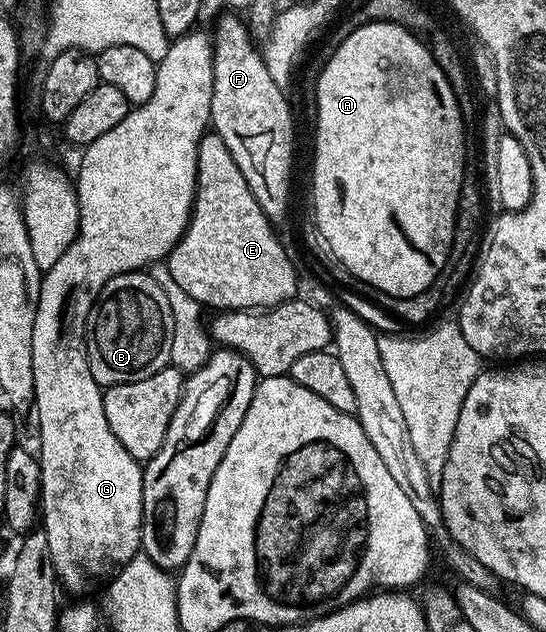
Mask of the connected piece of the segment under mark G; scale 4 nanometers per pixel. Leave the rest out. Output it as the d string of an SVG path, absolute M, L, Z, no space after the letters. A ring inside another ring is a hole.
M193 29L187 35L173 38L168 44L166 57L162 57L156 64L156 80L154 81L154 93L150 93L150 101L133 106L128 115L110 133L102 133L98 141L83 148L80 159L80 176L75 176L74 186L78 205L80 206L80 232L76 234L75 241L54 261L49 271L43 272L40 280L40 300L38 301L38 313L34 317L34 416L40 422L40 511L42 512L42 530L46 533L46 541L50 545L50 557L54 561L56 578L59 586L64 587L72 594L72 597L84 597L87 591L92 591L100 582L111 580L117 571L122 570L131 559L141 550L140 545L140 520L144 518L144 472L141 460L130 457L122 441L110 433L110 424L106 422L106 409L104 408L104 393L100 384L94 381L94 377L88 368L88 349L86 346L86 328L88 314L92 308L92 300L97 293L114 277L124 275L128 271L138 271L147 268L147 263L156 263L163 260L170 252L172 246L184 236L188 228L188 221L192 218L192 201L196 198L196 166L198 165L198 149L200 138L205 135L210 127L210 97L214 89L214 57L212 56L212 40L209 32Z

